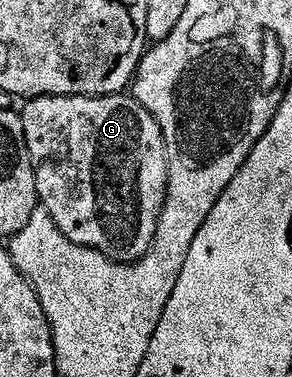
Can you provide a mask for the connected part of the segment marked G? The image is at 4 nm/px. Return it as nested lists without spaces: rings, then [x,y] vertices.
[[[126,92],[114,93],[108,97],[60,97],[58,95],[35,95],[30,98],[24,109],[21,109],[23,126],[25,127],[25,139],[27,150],[31,156],[31,162],[35,168],[37,179],[37,191],[39,192],[39,203],[42,208],[49,211],[53,223],[73,243],[77,243],[86,249],[97,251],[105,255],[109,260],[121,265],[131,265],[134,261],[140,261],[151,249],[155,241],[155,232],[159,216],[163,210],[163,204],[167,198],[167,174],[169,172],[169,150],[167,141],[163,138],[161,127],[145,107],[133,95]]]

